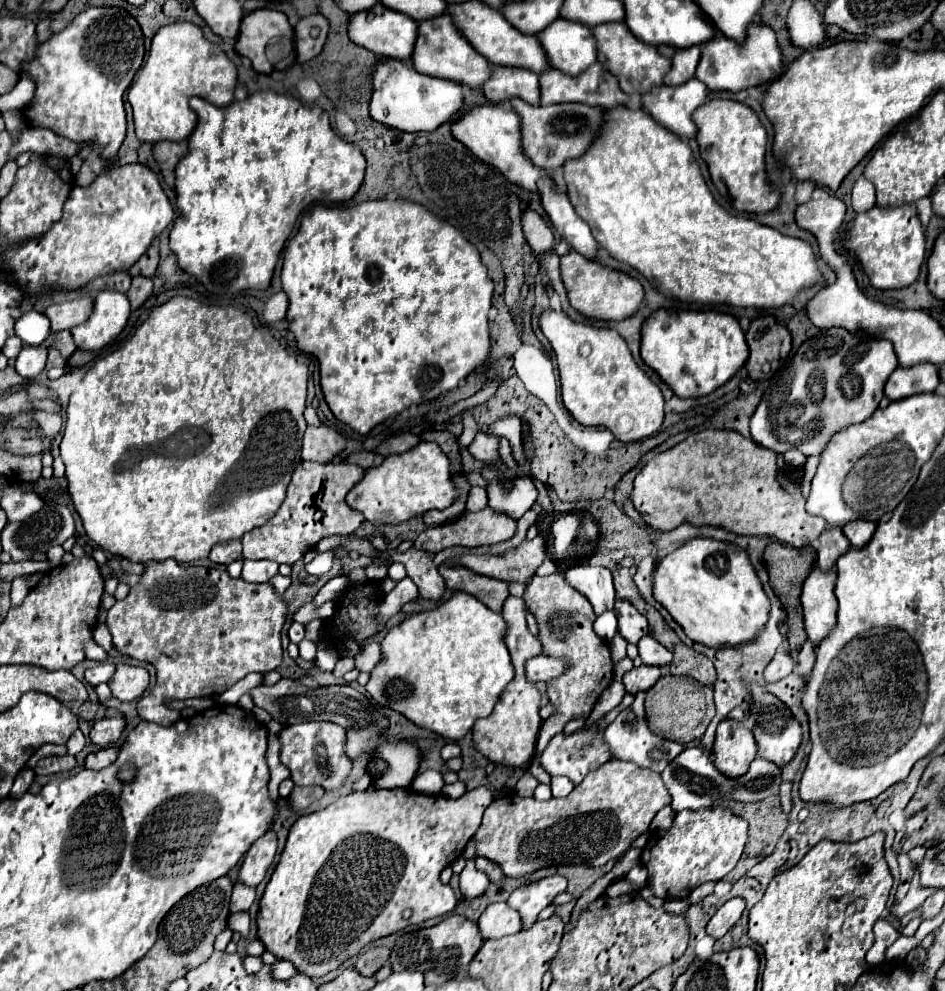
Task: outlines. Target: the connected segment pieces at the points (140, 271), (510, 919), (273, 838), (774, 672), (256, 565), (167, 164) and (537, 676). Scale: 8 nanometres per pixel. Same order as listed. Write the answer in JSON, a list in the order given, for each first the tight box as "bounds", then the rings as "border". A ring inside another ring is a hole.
[{"bounds":[129,247,159,277],"border":[[[149,247],[147,253],[129,269],[129,275],[145,275],[145,277],[153,277],[155,269],[159,263],[159,249],[157,247]]]},{"bounds":[477,903,521,939],"border":[[[491,903],[477,921],[483,939],[499,939],[521,931],[521,917],[505,903]]]},{"bounds":[239,831,277,887],"border":[[[267,831],[247,851],[241,871],[239,871],[239,883],[247,885],[247,887],[257,887],[263,881],[273,857],[275,857],[275,851],[277,851],[277,835],[275,835],[275,831]]]},{"bounds":[763,643,793,683],"border":[[[783,643],[777,649],[773,661],[765,667],[763,679],[765,679],[765,683],[777,683],[783,677],[787,677],[791,671],[793,671],[793,661],[791,661],[791,653],[789,653],[789,645]]]},{"bounds":[241,559,279,583],"border":[[[245,559],[241,579],[251,581],[251,583],[265,583],[273,575],[277,575],[277,567],[279,565],[275,561],[251,561],[251,559]]]},{"bounds":[153,139,189,187],"border":[[[187,139],[185,141],[159,141],[155,143],[153,147],[153,155],[155,155],[155,161],[159,163],[159,169],[165,177],[165,183],[169,187],[175,185],[175,167],[177,163],[187,155],[189,151],[189,145],[187,145]]]},{"bounds":[525,653,569,683],"border":[[[545,653],[533,657],[527,661],[525,665],[527,669],[527,677],[535,683],[539,681],[551,681],[555,677],[559,677],[561,673],[565,673],[569,669],[569,661],[563,657],[547,657]]]}]

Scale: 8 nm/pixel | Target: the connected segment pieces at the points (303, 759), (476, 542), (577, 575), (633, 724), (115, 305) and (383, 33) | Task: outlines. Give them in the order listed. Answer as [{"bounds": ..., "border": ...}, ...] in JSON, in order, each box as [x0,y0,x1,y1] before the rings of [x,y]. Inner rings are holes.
[{"bounds":[281,721,351,791],"border":[[[303,721],[283,727],[281,739],[281,765],[291,771],[295,785],[319,785],[325,791],[339,789],[351,773],[351,759],[345,753],[345,729],[329,721]]]},{"bounds":[413,507,515,553],"border":[[[485,507],[477,513],[463,513],[459,519],[451,521],[451,523],[443,523],[443,525],[437,525],[437,527],[431,527],[427,531],[423,531],[415,541],[413,541],[413,547],[415,549],[421,549],[421,551],[431,551],[431,553],[439,553],[447,547],[455,547],[455,545],[461,545],[461,547],[479,547],[479,545],[495,545],[495,543],[501,543],[501,541],[507,541],[511,539],[515,533],[515,521],[505,517],[505,513],[497,513],[495,509],[491,507]]]},{"bounds":[565,565,615,615],"border":[[[575,565],[565,571],[565,579],[581,595],[585,595],[589,599],[595,615],[601,615],[601,613],[613,609],[615,589],[613,589],[611,571],[607,567]]]},{"bounds":[603,693,685,773],"border":[[[637,693],[633,705],[627,707],[627,709],[623,709],[623,711],[617,715],[617,719],[607,725],[603,737],[605,737],[607,747],[611,749],[611,755],[613,755],[615,759],[631,761],[631,763],[639,765],[641,769],[651,769],[651,771],[663,773],[663,769],[665,769],[685,747],[683,747],[681,743],[661,739],[661,737],[657,737],[657,735],[653,735],[653,733],[649,731],[647,721],[645,721],[643,699],[645,699],[645,693]]]},{"bounds":[71,291,131,351],"border":[[[101,291],[95,295],[95,307],[91,317],[71,329],[71,335],[79,349],[97,351],[111,343],[127,325],[131,307],[125,293]]]},{"bounds":[349,3,417,61],"border":[[[377,3],[375,9],[369,9],[367,13],[355,13],[351,17],[349,37],[351,37],[353,43],[363,45],[365,49],[373,51],[381,59],[389,59],[391,57],[391,59],[409,61],[411,55],[413,55],[413,49],[415,49],[415,41],[417,41],[417,21],[407,17],[405,13],[387,9],[381,3]]]}]

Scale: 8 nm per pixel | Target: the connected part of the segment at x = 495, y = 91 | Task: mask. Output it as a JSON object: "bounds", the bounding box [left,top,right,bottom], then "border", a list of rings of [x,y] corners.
{"bounds":[483,67,539,105],"border":[[[495,67],[491,79],[483,87],[483,93],[491,103],[503,103],[519,97],[529,105],[539,105],[539,75],[531,73],[529,69]]]}

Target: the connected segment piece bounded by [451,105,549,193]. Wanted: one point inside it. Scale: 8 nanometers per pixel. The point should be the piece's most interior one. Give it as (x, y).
(491, 132)

